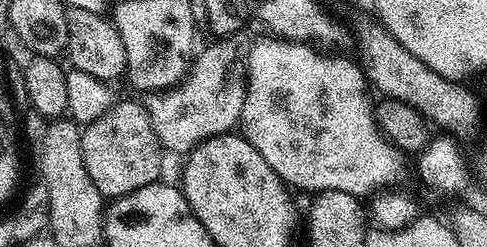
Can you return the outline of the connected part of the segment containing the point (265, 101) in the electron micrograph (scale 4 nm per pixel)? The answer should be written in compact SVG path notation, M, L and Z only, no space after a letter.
M256 40L245 62L247 78L238 123L241 136L261 151L261 159L265 159L292 190L345 191L363 199L390 186L387 184L402 171L404 158L375 124L373 101L367 98L369 82L364 70L343 57L325 57L321 54L324 52L316 51L307 43L267 40L271 41Z

